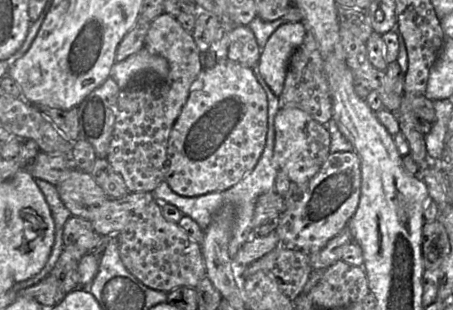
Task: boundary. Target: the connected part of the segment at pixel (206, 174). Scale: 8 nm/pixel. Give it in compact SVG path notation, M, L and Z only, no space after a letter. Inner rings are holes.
M224 59L209 69L202 69L192 83L190 93L173 125L167 147L165 181L178 195L197 197L225 191L239 183L256 166L266 144L268 100L253 70Z

